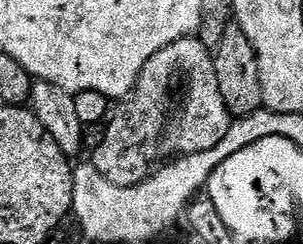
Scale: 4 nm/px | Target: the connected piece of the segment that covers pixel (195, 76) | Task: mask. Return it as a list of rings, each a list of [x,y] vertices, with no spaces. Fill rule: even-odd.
[[[190,37],[159,49],[143,65],[132,95],[116,104],[104,124],[105,136],[91,156],[95,169],[107,181],[121,187],[134,186],[150,176],[153,162],[168,147],[177,151],[178,156],[204,153],[227,137],[231,116],[227,105],[223,105],[223,93],[219,93],[213,57],[212,50],[205,48],[197,37]],[[177,75],[185,82],[185,100],[181,112],[169,123],[169,87],[176,85]]]

